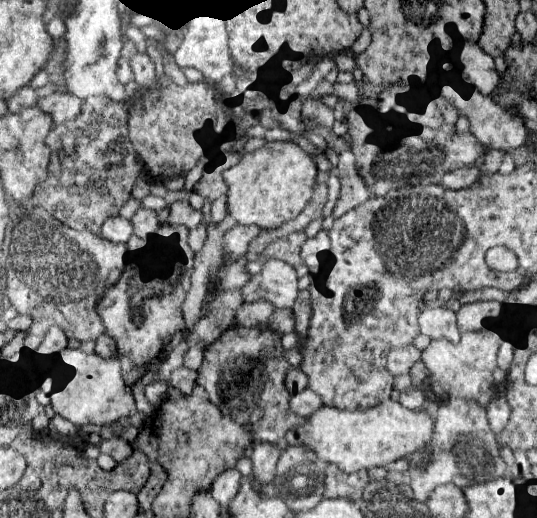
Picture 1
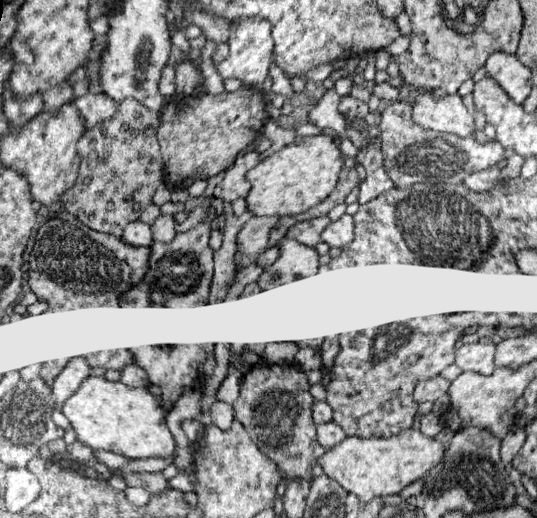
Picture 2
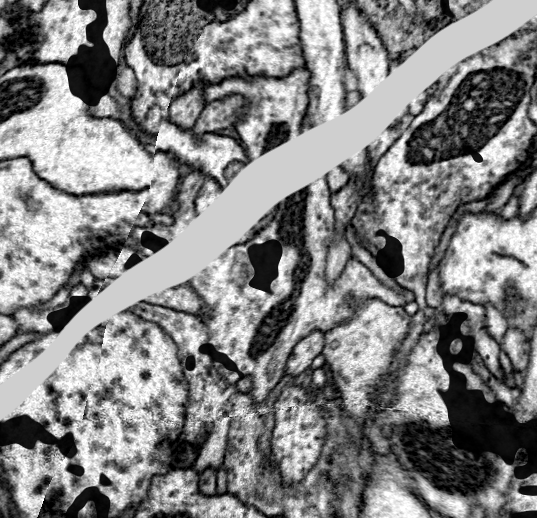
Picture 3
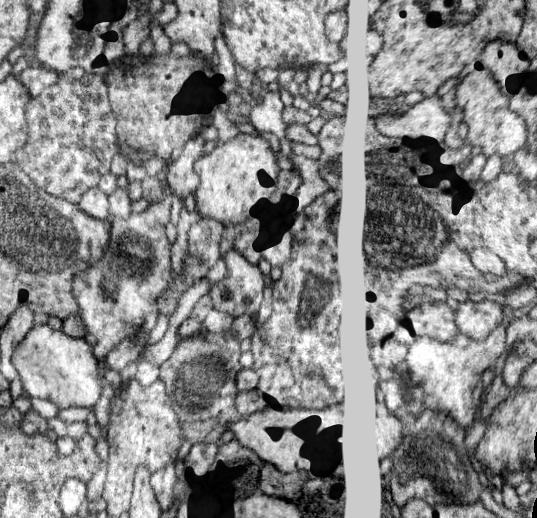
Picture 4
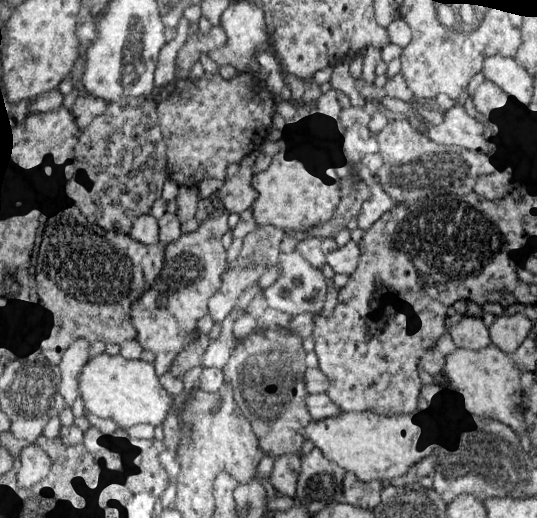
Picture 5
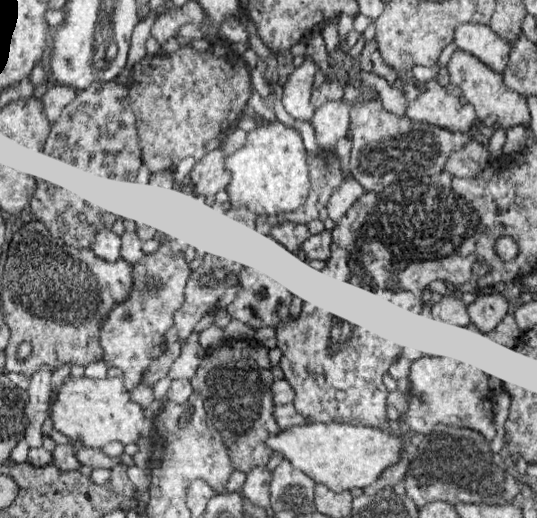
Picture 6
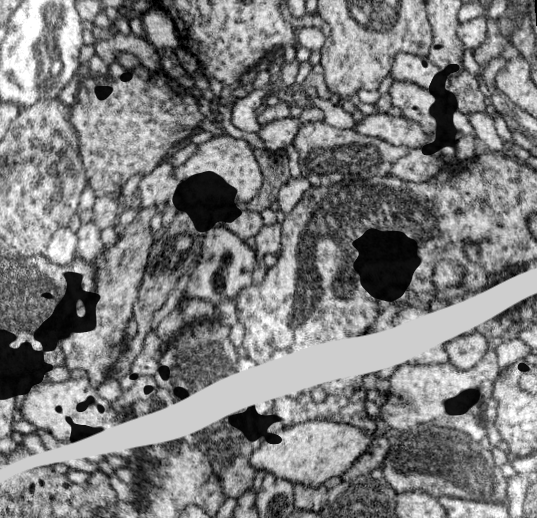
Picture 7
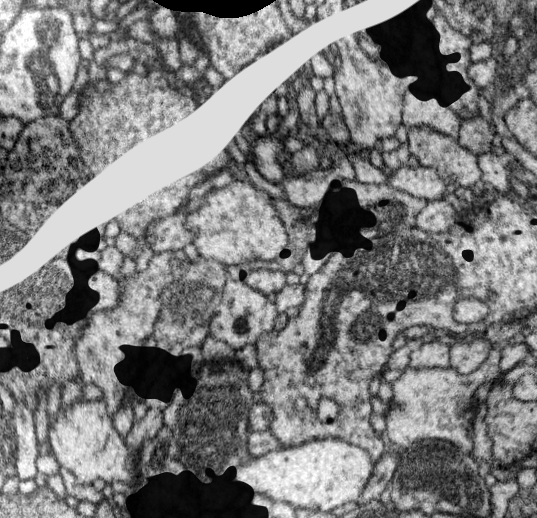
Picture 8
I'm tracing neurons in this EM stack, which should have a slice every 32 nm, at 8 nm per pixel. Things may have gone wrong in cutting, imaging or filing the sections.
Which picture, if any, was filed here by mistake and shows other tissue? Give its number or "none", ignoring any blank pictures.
3

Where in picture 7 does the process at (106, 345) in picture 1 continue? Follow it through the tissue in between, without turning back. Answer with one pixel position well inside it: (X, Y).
(60, 373)

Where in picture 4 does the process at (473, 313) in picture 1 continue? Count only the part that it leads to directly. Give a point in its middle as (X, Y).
(475, 318)

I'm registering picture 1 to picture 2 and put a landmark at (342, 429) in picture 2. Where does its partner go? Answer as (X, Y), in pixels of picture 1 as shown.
(316, 398)

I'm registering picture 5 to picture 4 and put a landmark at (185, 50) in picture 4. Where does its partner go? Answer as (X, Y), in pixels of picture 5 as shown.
(232, 74)

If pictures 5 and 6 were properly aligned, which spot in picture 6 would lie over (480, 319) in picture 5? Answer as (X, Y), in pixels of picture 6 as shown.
(458, 298)

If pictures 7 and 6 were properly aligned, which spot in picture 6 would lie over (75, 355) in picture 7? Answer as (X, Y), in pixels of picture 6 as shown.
(115, 353)

